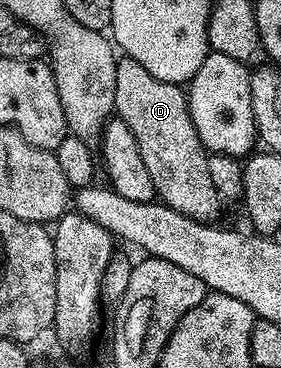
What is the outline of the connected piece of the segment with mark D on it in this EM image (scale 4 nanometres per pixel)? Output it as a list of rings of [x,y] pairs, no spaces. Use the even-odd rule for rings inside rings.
[[[122,56],[115,67],[113,108],[119,120],[131,127],[135,143],[139,143],[139,155],[143,155],[143,164],[151,174],[153,191],[159,201],[191,219],[216,222],[223,199],[219,191],[215,191],[207,171],[210,154],[192,122],[186,90],[175,83],[155,79],[143,63],[135,63],[135,59]]]

